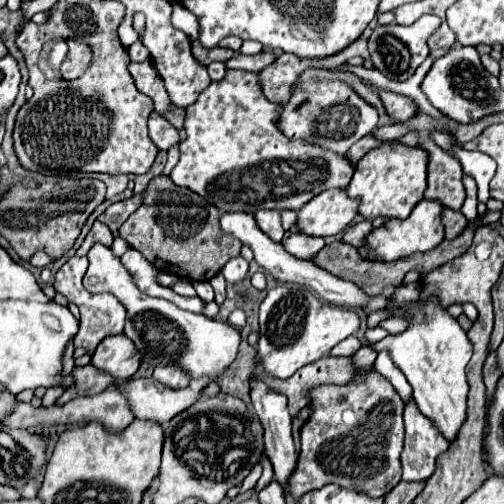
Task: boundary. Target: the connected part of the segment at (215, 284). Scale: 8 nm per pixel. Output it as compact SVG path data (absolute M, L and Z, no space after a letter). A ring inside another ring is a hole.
M218 274L216 278L212 278L212 280L210 280L210 284L212 284L214 294L216 294L214 302L220 306L220 304L224 302L224 298L226 298L226 280L224 280L224 276L222 276L222 274Z

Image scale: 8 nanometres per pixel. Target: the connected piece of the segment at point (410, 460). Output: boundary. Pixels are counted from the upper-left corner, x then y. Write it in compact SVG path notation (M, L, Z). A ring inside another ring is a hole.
M414 402L404 408L404 426L406 440L402 450L402 480L428 480L436 470L436 458L448 450L450 442L436 434L436 428L416 410Z

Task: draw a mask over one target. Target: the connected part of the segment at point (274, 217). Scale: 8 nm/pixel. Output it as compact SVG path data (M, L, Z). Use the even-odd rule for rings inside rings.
M260 210L256 212L256 224L264 234L268 234L274 242L280 242L284 236L284 228L280 222L280 212L278 210Z

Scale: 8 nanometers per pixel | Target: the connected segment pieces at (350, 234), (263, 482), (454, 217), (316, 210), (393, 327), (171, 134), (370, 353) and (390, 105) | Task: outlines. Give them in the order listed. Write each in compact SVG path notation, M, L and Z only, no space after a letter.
M370 222L354 224L354 226L350 226L350 228L344 232L342 242L354 246L364 260L378 260L376 254L374 254L374 252L368 248L368 244L366 244L366 236L368 236L370 232L372 232L372 224L370 224Z
M266 454L262 456L262 466L264 466L264 472L262 472L262 478L258 480L258 484L256 484L256 488L254 488L254 492L260 492L262 488L266 488L270 482L272 482L272 464L270 464L270 460L266 458Z
M444 208L442 222L444 222L444 230L446 230L446 240L454 240L458 234L462 234L462 230L468 224L462 212L456 212L450 208Z
M324 190L324 194L318 194L312 198L302 210L298 210L298 232L306 236L336 236L344 232L352 220L356 218L356 200L350 200L346 190Z
M392 317L381 322L379 326L390 334L397 334L405 331L408 328L408 323L403 319Z
M152 112L150 120L148 120L148 128L150 128L150 138L158 146L158 150L170 150L172 146L176 146L180 142L178 130L156 112Z
M362 346L354 356L352 360L356 362L356 366L372 366L372 362L376 360L376 352L370 348L370 346Z
M364 82L364 84L368 84L368 86L380 96L380 100L384 102L384 108L386 108L388 116L390 116L396 124L406 122L406 120L410 120L410 118L414 118L414 116L418 114L416 102L414 102L412 98L406 98L406 96L402 96L402 94L394 94L394 92L376 88L376 86L370 84L370 82Z

